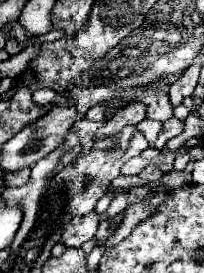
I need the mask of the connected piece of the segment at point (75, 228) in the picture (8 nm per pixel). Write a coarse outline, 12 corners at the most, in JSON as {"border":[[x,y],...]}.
{"border":[[96,211],[76,217],[62,233],[66,247],[90,241],[100,217]]}

